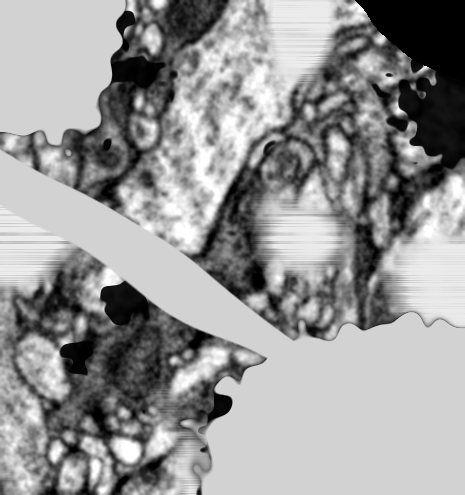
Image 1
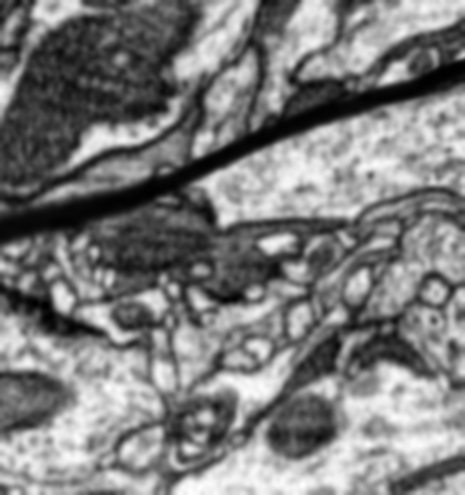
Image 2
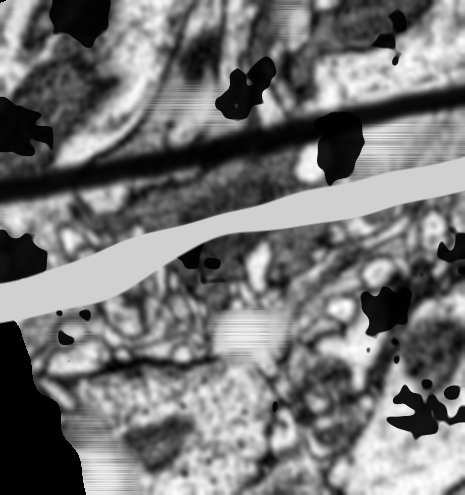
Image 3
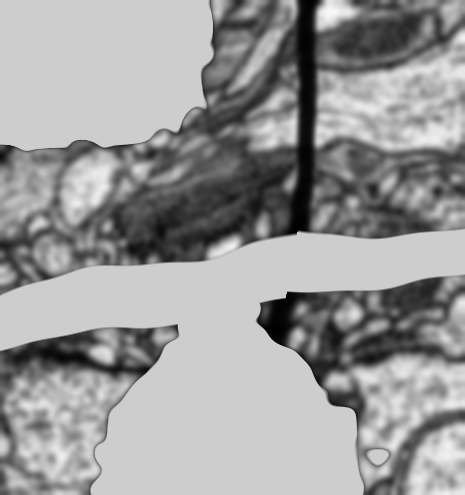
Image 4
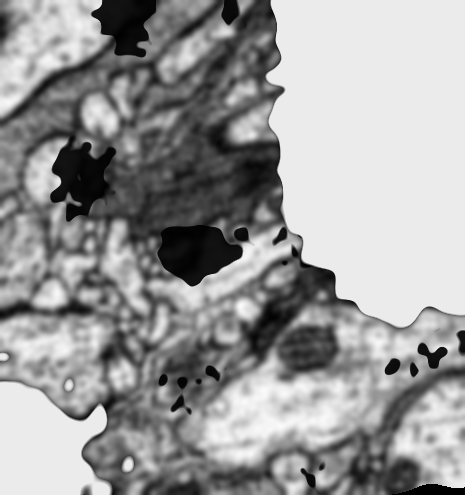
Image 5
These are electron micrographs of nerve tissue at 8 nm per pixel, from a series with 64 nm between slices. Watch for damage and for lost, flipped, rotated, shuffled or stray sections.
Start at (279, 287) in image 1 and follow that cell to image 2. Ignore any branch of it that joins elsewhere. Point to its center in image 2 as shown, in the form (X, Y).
(254, 293)

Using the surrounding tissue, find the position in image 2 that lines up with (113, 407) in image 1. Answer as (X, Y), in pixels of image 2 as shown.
(89, 244)

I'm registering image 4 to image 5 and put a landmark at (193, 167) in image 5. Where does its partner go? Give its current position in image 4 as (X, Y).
(235, 159)

